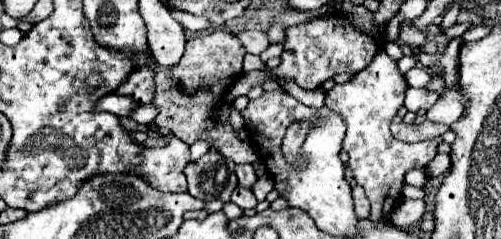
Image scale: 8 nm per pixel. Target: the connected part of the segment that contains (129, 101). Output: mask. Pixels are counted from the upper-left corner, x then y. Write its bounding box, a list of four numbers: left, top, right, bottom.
[95,94,141,118]

